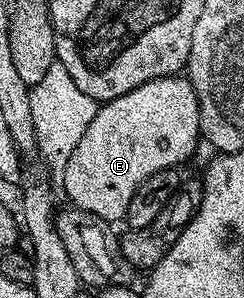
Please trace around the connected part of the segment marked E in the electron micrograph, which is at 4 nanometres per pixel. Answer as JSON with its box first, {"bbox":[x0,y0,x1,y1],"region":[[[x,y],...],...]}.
{"bbox":[61,76,200,224],"region":[[[172,76],[169,78],[149,80],[145,84],[133,88],[133,92],[125,92],[125,96],[117,96],[113,100],[109,100],[100,105],[99,110],[93,116],[93,121],[89,124],[89,128],[85,128],[85,136],[81,136],[77,148],[73,148],[73,156],[69,156],[69,164],[61,172],[63,190],[67,193],[68,200],[71,201],[68,203],[70,203],[74,209],[89,212],[94,218],[100,219],[107,224],[115,224],[111,222],[117,221],[118,218],[119,221],[126,219],[129,200],[133,200],[133,192],[137,192],[137,188],[141,188],[141,184],[145,184],[145,180],[149,180],[149,176],[153,176],[153,172],[182,167],[182,162],[194,152],[195,145],[200,145],[200,142],[199,105],[197,104],[197,96],[193,92],[193,84],[191,81],[185,76]]]}

